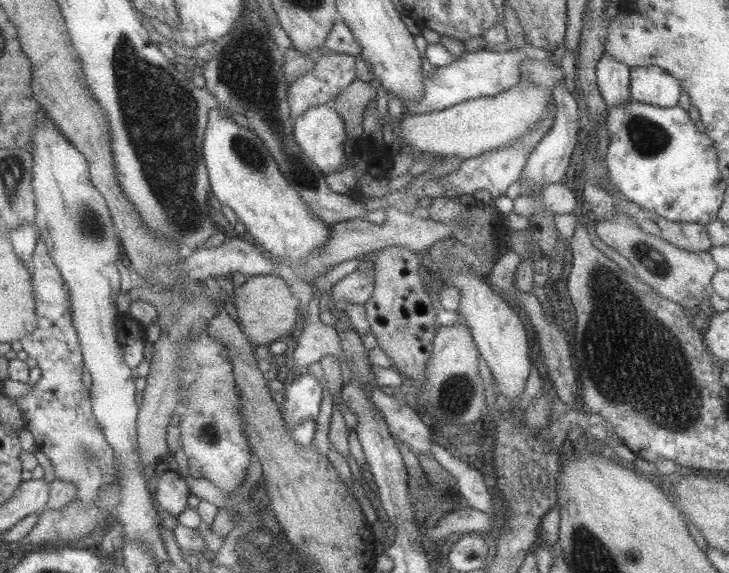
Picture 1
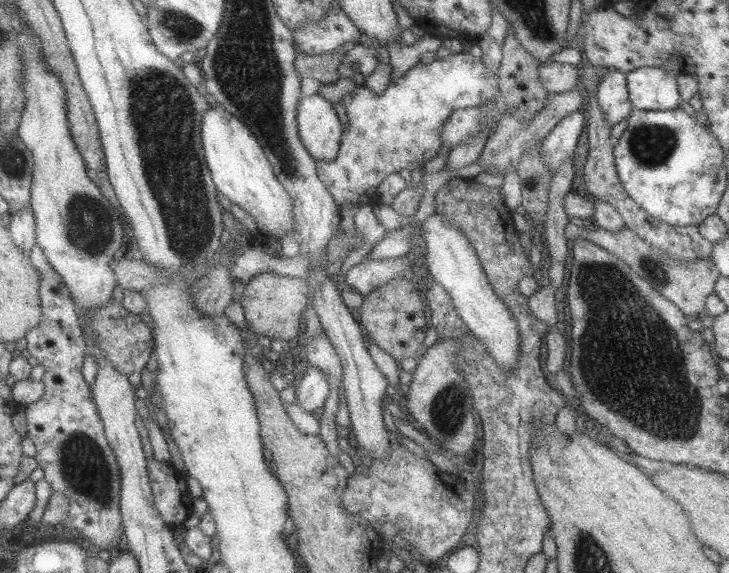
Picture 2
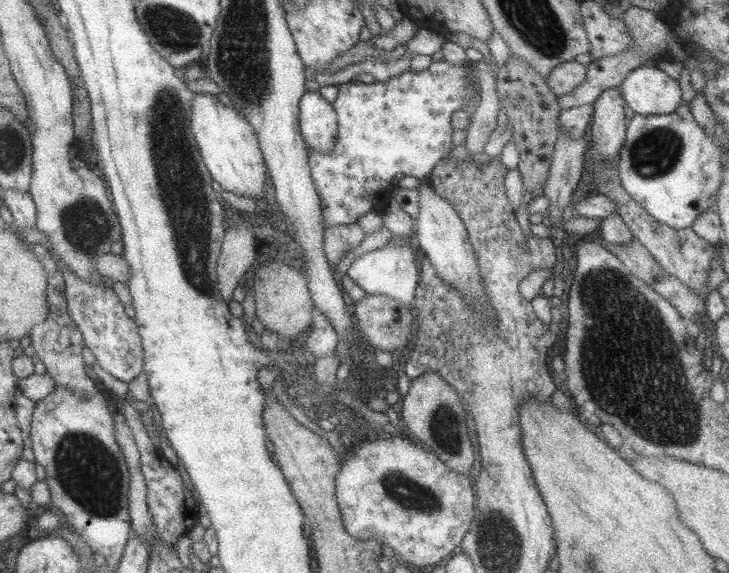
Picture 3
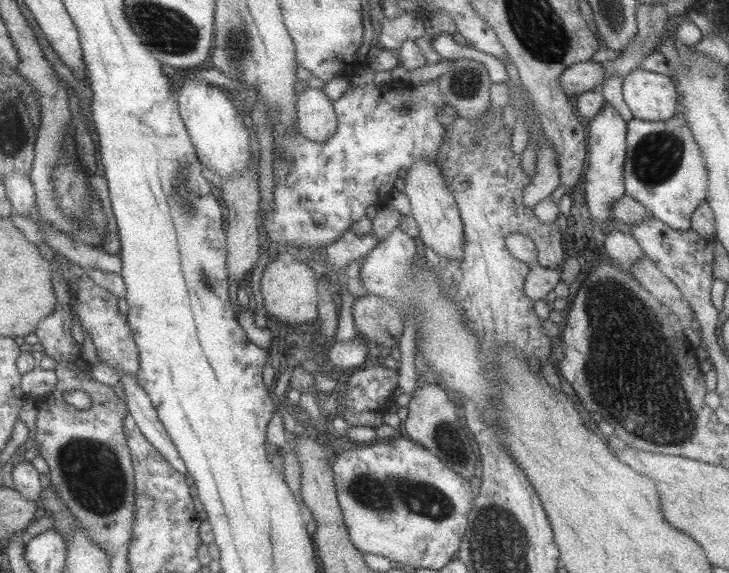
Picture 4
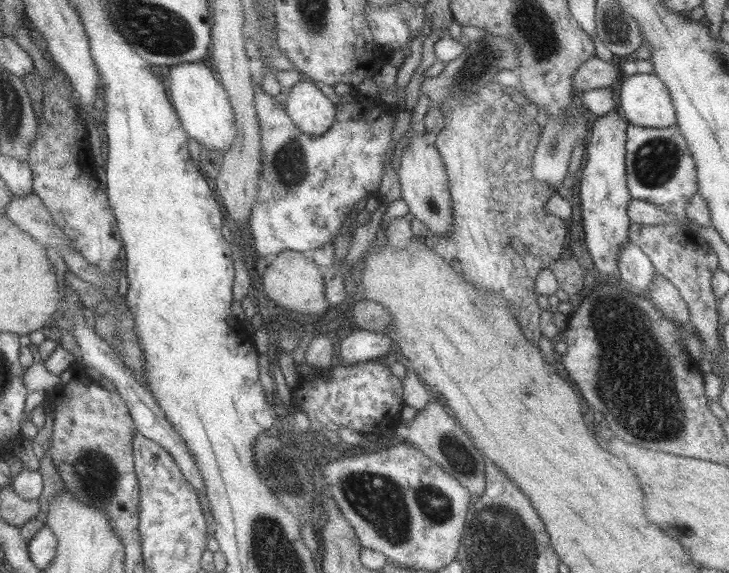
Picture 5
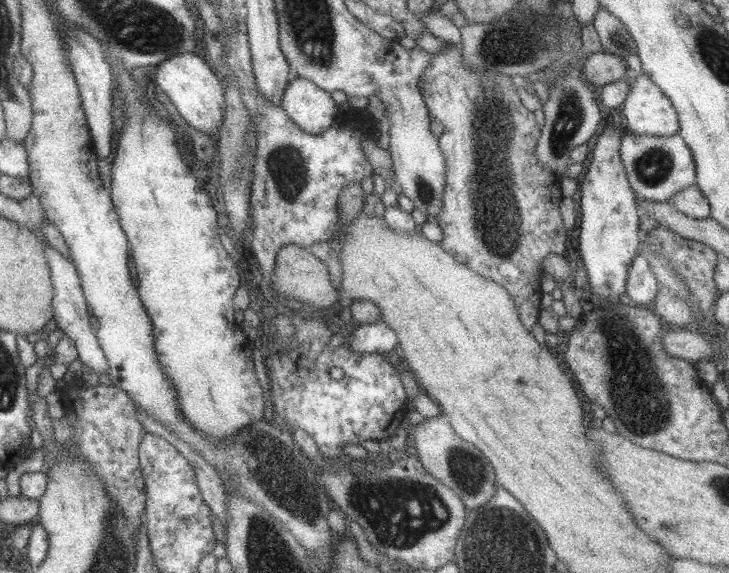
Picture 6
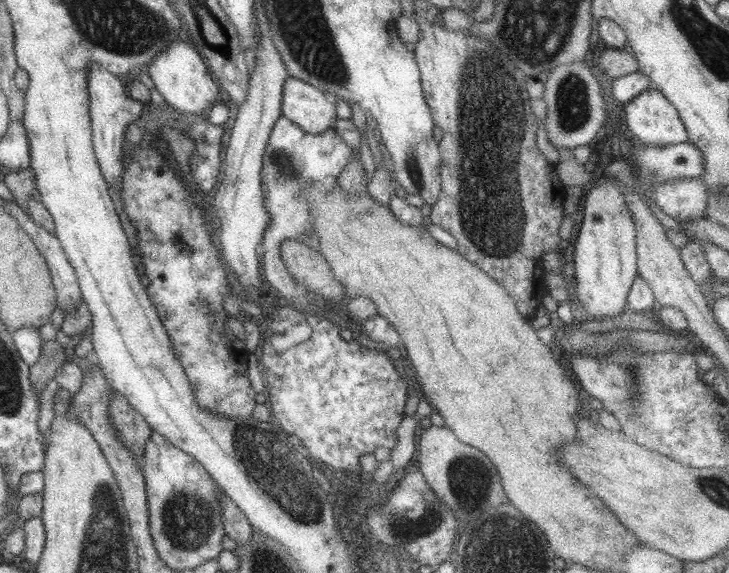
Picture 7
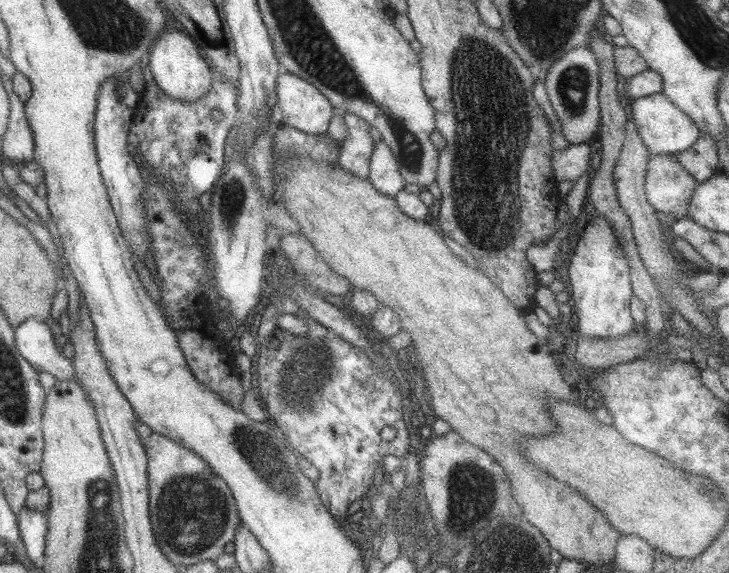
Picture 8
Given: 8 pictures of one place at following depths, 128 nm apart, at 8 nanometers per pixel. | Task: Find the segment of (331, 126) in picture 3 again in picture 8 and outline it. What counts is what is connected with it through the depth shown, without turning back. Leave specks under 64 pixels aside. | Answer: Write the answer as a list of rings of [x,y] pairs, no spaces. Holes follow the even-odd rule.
[[[281,71],[277,76],[276,94],[277,126],[287,124],[311,135],[326,133],[336,111],[315,86]]]

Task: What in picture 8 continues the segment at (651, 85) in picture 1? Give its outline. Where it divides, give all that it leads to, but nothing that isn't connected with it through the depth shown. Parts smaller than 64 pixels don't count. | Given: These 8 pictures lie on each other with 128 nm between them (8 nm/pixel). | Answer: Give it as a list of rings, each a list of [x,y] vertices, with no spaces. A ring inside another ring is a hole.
[[[662,93],[630,100],[626,107],[630,112],[632,121],[635,122],[637,133],[650,155],[672,155],[674,152],[681,152],[696,142],[700,136],[691,119],[671,104]]]

